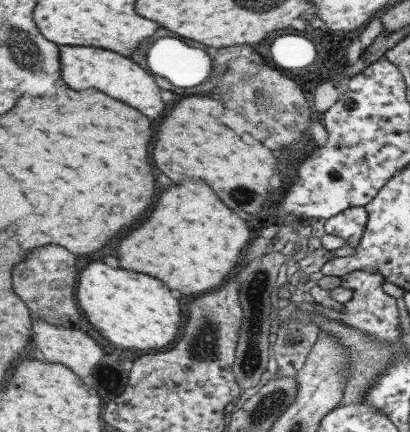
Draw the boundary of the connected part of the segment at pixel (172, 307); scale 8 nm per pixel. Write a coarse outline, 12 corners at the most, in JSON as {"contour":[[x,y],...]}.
{"contour":[[91,262],[74,293],[113,344],[157,352],[180,333],[177,292]]}

